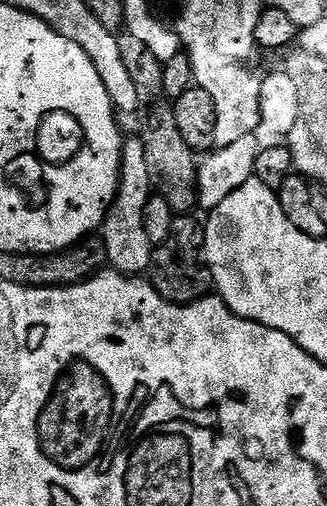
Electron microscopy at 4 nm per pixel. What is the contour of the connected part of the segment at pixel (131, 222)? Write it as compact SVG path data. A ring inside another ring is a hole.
M126 138L121 145L121 183L117 186L117 196L109 212L105 214L103 238L105 257L112 270L126 277L141 277L150 270L155 245L147 237L145 210L151 198L151 173L147 173L147 161L143 157L140 138Z

